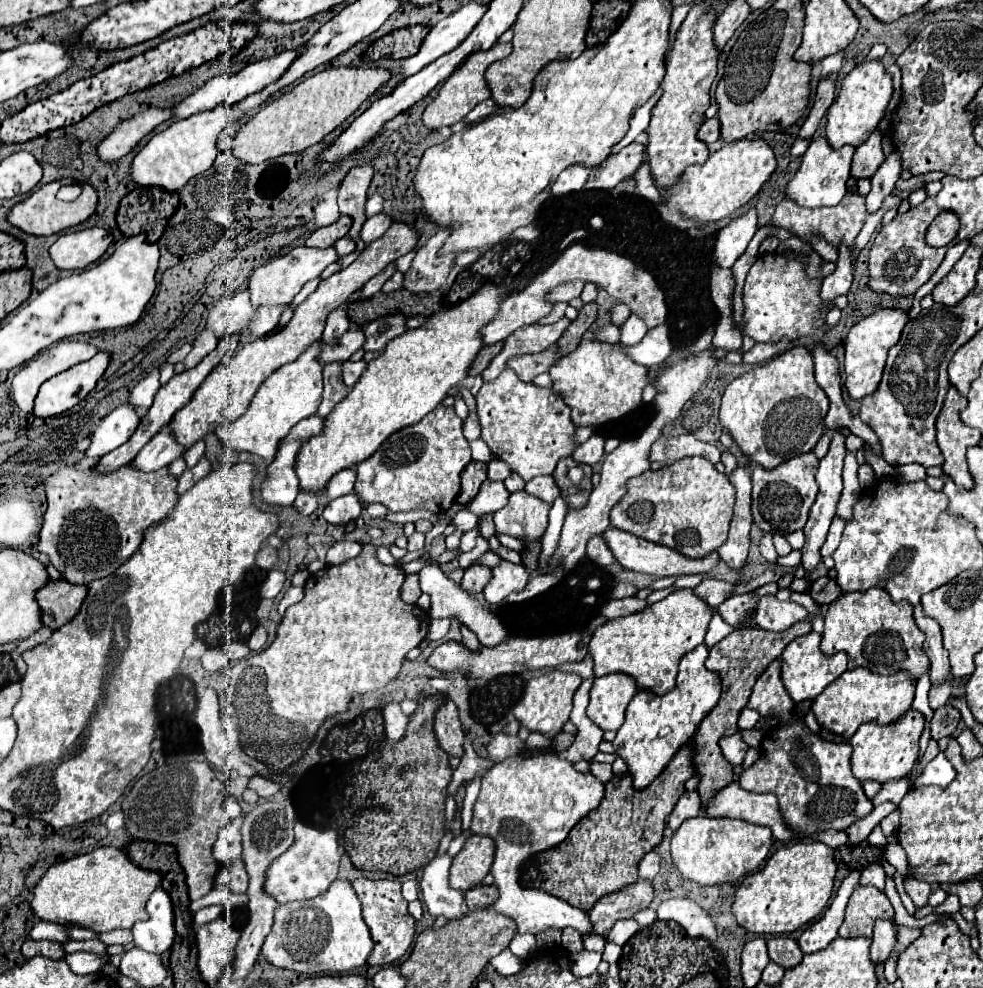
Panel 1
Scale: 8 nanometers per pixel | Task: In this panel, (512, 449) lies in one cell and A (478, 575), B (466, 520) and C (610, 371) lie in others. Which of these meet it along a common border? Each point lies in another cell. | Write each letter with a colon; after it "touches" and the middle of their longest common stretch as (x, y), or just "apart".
A: apart
B: apart
C: touches (567, 405)

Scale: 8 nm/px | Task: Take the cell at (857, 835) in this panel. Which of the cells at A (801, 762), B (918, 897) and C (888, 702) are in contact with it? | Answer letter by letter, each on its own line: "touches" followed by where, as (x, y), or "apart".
A: touches (860, 818)
B: apart
C: apart

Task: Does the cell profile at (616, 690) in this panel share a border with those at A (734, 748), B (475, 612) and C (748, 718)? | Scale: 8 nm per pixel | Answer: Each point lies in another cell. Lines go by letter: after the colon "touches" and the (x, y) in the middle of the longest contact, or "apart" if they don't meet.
A: apart
B: apart
C: apart

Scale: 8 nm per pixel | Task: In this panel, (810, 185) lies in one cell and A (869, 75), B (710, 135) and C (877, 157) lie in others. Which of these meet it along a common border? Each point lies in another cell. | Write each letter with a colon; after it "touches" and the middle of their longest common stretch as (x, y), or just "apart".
A: touches (840, 147)
B: apart
C: touches (851, 162)

